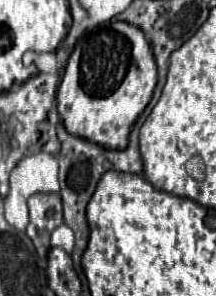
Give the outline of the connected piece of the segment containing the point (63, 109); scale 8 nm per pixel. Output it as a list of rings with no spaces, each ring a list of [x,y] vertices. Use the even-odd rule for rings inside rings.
[[[111,22],[109,26],[101,26],[101,28],[95,28],[83,34],[77,46],[73,48],[67,68],[63,72],[61,84],[59,84],[61,102],[59,102],[59,90],[57,90],[59,116],[69,134],[95,142],[109,150],[125,150],[129,144],[131,126],[139,118],[139,114],[145,110],[145,106],[149,104],[155,84],[157,84],[157,66],[155,66],[153,52],[143,32],[127,22]]]

